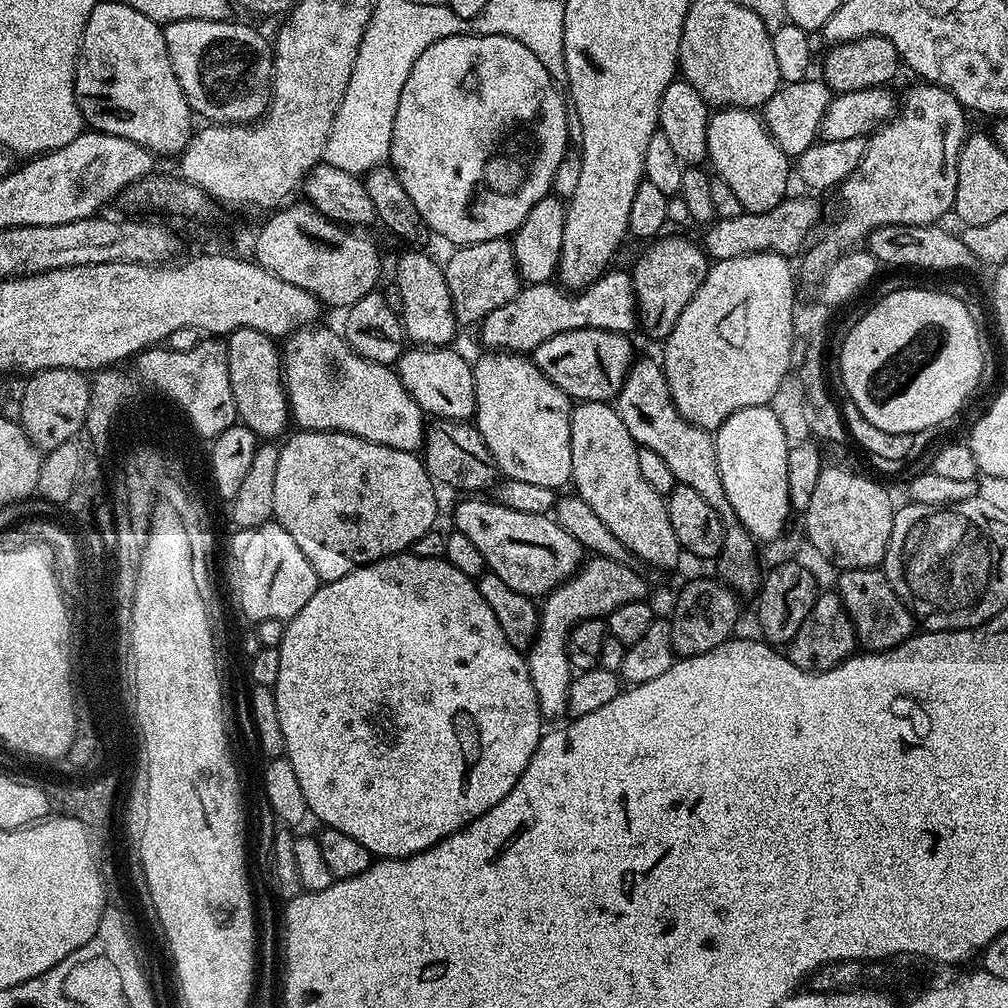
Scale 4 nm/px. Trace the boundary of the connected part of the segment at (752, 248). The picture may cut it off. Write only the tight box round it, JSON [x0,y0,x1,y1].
[702,198,820,261]

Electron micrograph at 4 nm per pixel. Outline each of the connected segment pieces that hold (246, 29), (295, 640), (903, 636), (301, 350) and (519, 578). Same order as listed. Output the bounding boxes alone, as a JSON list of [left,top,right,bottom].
[[164,19,273,124],[274,554,542,860],[834,567,913,652],[282,326,426,453],[455,498,582,598]]

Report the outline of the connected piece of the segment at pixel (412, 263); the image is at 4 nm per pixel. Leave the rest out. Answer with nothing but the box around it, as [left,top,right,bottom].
[394,252,458,346]

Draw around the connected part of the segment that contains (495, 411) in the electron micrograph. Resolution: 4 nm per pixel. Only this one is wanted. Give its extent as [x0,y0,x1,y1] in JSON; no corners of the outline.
[474,350,573,490]

